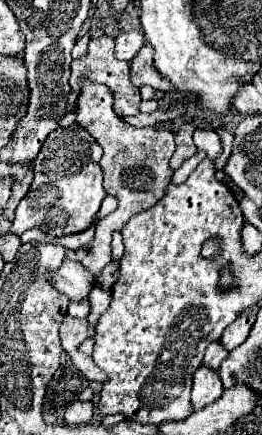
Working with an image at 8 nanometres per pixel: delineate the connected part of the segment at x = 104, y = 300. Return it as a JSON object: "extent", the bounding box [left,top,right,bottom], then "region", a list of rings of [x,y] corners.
{"extent":[86,287,111,327],"region":[[[94,287],[89,295],[89,302],[91,310],[86,317],[92,327],[96,327],[100,319],[100,315],[108,309],[111,301],[111,293],[109,291],[102,290],[98,287]]]}

